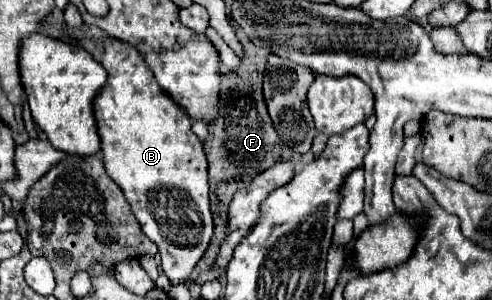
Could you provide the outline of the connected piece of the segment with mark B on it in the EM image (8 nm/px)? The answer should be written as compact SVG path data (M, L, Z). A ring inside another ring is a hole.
M96 26L66 28L64 36L78 40L78 46L86 48L108 72L108 80L98 90L92 104L98 136L102 142L104 168L108 176L122 188L136 220L142 226L142 232L158 246L158 252L162 256L162 270L168 276L170 284L182 284L208 248L214 228L208 202L208 162L200 140L196 136L192 138L192 120L182 114L182 108L178 104L156 102L160 96L166 96L166 92L156 82L152 70L146 70L146 62L134 46L108 36Z

